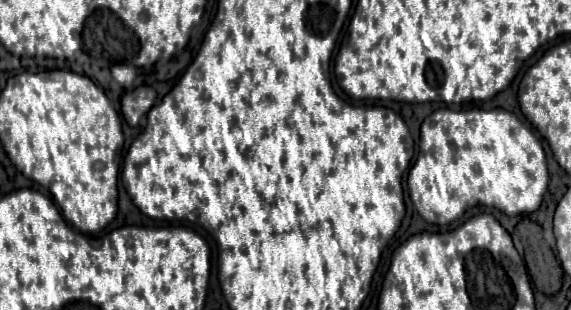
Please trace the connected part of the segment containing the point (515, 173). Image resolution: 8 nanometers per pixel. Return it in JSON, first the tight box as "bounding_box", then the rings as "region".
{"bounding_box":[408,108,548,226],"region":[[[442,108],[428,116],[420,128],[420,154],[408,174],[408,192],[418,214],[436,226],[460,220],[474,206],[492,206],[506,216],[532,214],[540,208],[548,190],[548,166],[540,140],[512,112],[494,110],[448,110]]]}

